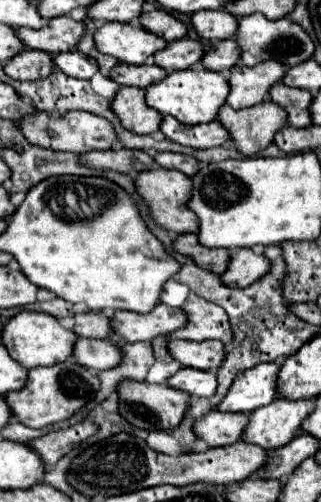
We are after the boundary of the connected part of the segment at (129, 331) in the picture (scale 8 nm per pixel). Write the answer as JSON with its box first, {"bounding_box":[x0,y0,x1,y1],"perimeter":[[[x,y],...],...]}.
{"bounding_box":[110,304,186,342],"perimeter":[[[156,304],[152,312],[122,312],[116,310],[110,318],[110,326],[116,334],[120,334],[126,342],[142,342],[154,340],[156,336],[166,336],[176,328],[184,326],[186,316],[180,308],[168,308],[164,304]]]}

